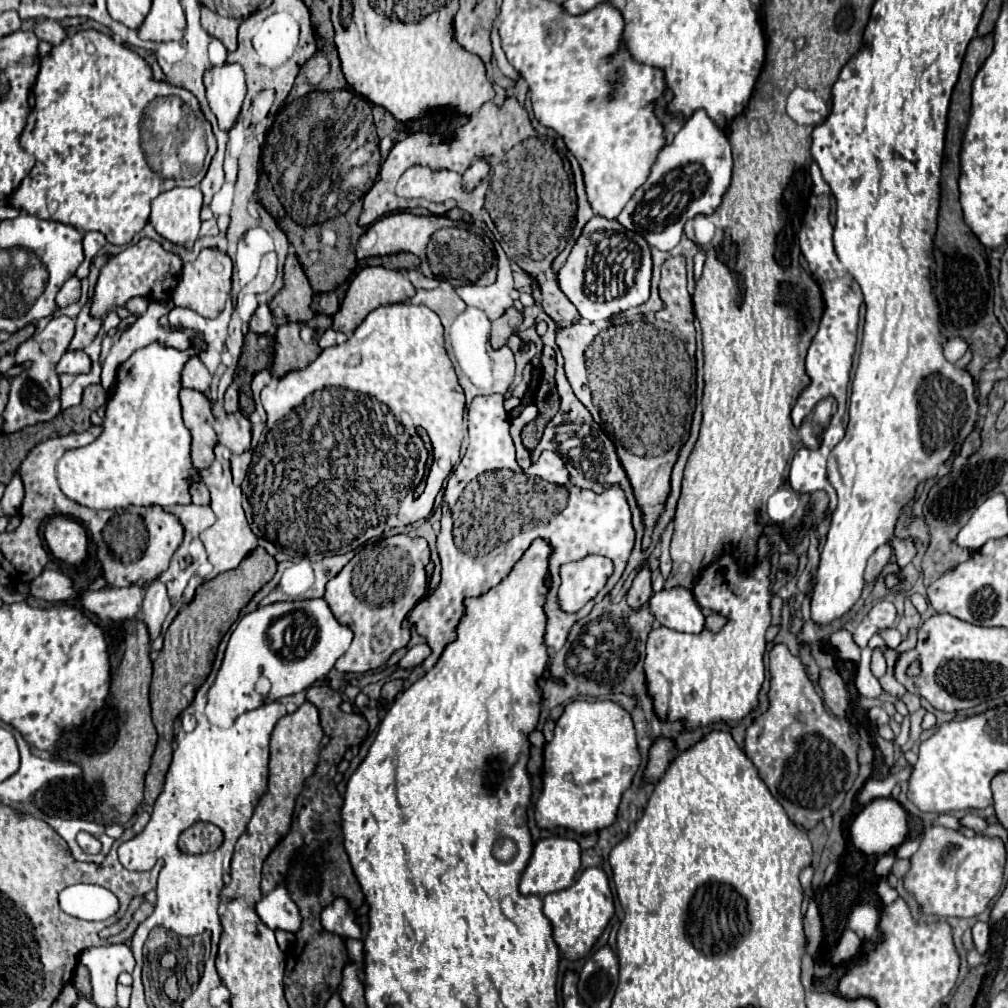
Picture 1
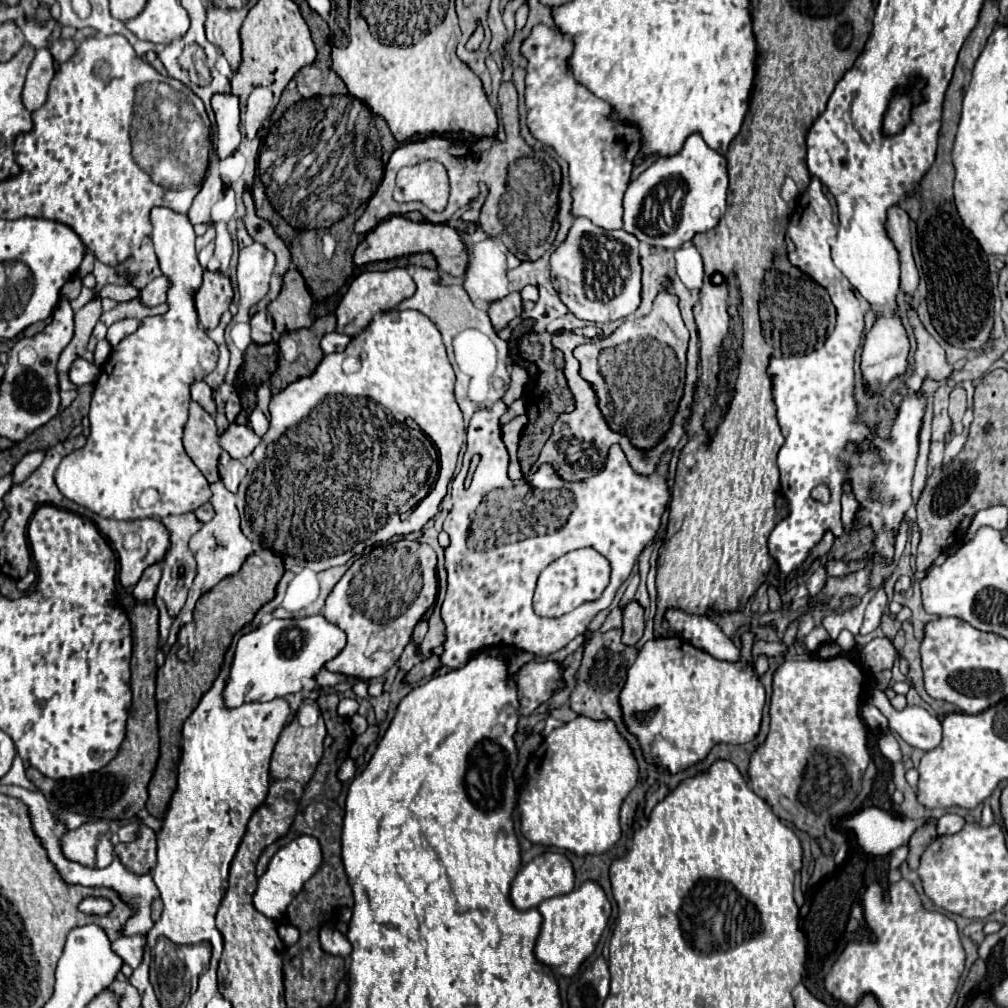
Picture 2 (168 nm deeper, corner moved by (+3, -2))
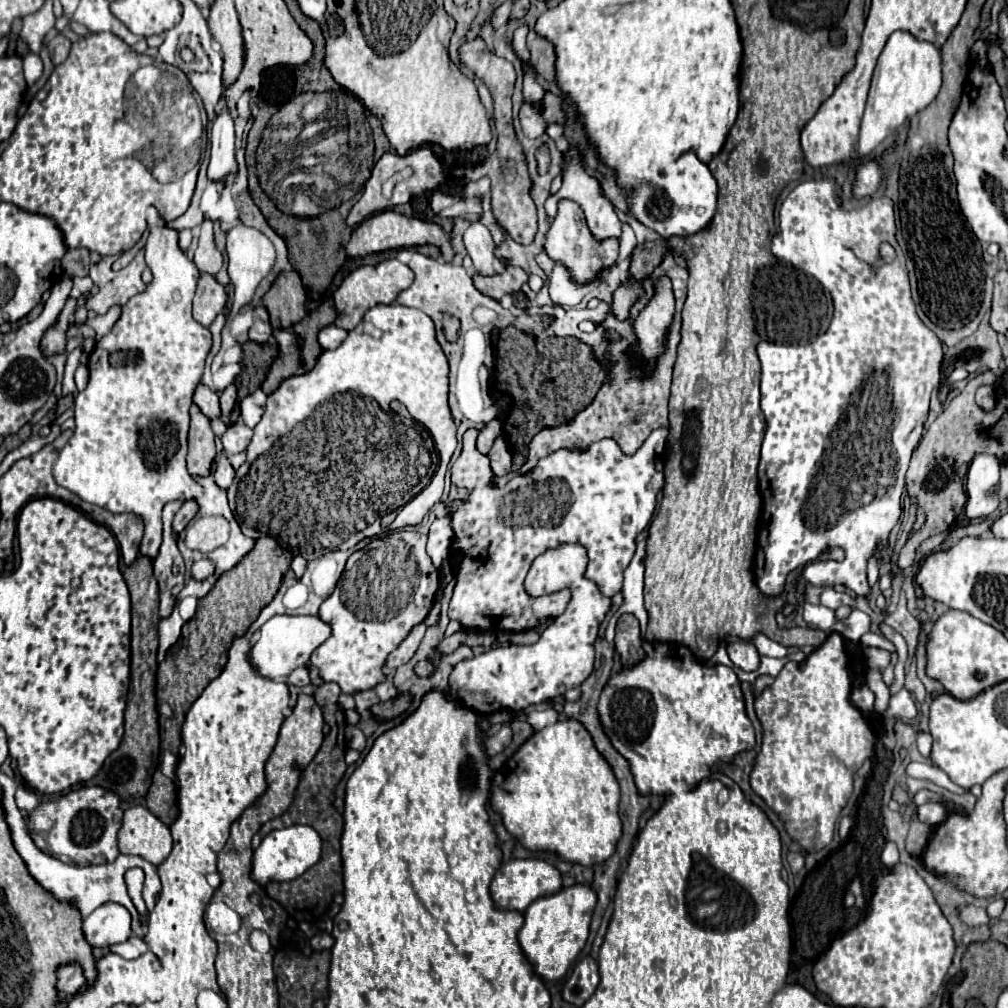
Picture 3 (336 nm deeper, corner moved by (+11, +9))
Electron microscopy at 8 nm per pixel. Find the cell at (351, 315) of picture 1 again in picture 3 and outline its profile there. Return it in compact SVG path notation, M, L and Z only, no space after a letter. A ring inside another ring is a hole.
M397 259L381 261L381 263L375 265L375 267L369 267L369 265L367 265L367 267L355 269L351 275L347 275L347 277L343 279L341 287L339 287L339 289L335 291L335 295L333 295L335 307L337 307L337 321L335 321L335 325L341 327L341 329L345 329L345 331L355 329L355 327L359 325L359 321L363 319L363 315L365 315L371 307L375 307L375 305L379 305L379 303L383 303L383 305L393 303L393 301L397 299L397 295L399 295L403 289L407 289L411 283L413 283L413 271L411 271L407 265L403 265L401 261L397 261Z

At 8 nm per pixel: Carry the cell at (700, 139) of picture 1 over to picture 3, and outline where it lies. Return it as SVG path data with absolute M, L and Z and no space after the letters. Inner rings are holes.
M695 153L681 155L675 165L653 187L641 187L629 193L629 209L649 229L657 231L663 239L681 235L689 237L709 225L717 209L717 183L705 163Z

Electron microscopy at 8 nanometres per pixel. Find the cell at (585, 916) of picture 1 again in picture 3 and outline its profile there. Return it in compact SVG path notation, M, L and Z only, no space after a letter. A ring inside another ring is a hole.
M573 885L557 891L555 895L533 901L525 911L525 923L517 933L519 945L531 963L537 977L543 981L559 981L577 959L589 937L589 923L597 897L591 887Z

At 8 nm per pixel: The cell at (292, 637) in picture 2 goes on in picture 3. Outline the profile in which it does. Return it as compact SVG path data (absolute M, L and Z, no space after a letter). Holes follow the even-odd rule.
M275 615L259 631L259 641L251 649L251 661L255 669L269 679L289 677L299 665L307 665L311 653L331 635L329 625L313 615Z

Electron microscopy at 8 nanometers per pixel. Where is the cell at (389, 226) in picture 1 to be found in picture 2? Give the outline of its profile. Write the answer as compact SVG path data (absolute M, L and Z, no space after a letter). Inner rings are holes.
M391 216L383 220L379 226L375 226L367 238L355 248L353 262L357 266L377 262L377 260L391 260L407 254L417 252L431 252L437 260L437 268L451 276L465 276L469 268L469 250L459 236L459 232L447 224L431 224L431 222L411 222L405 216Z

